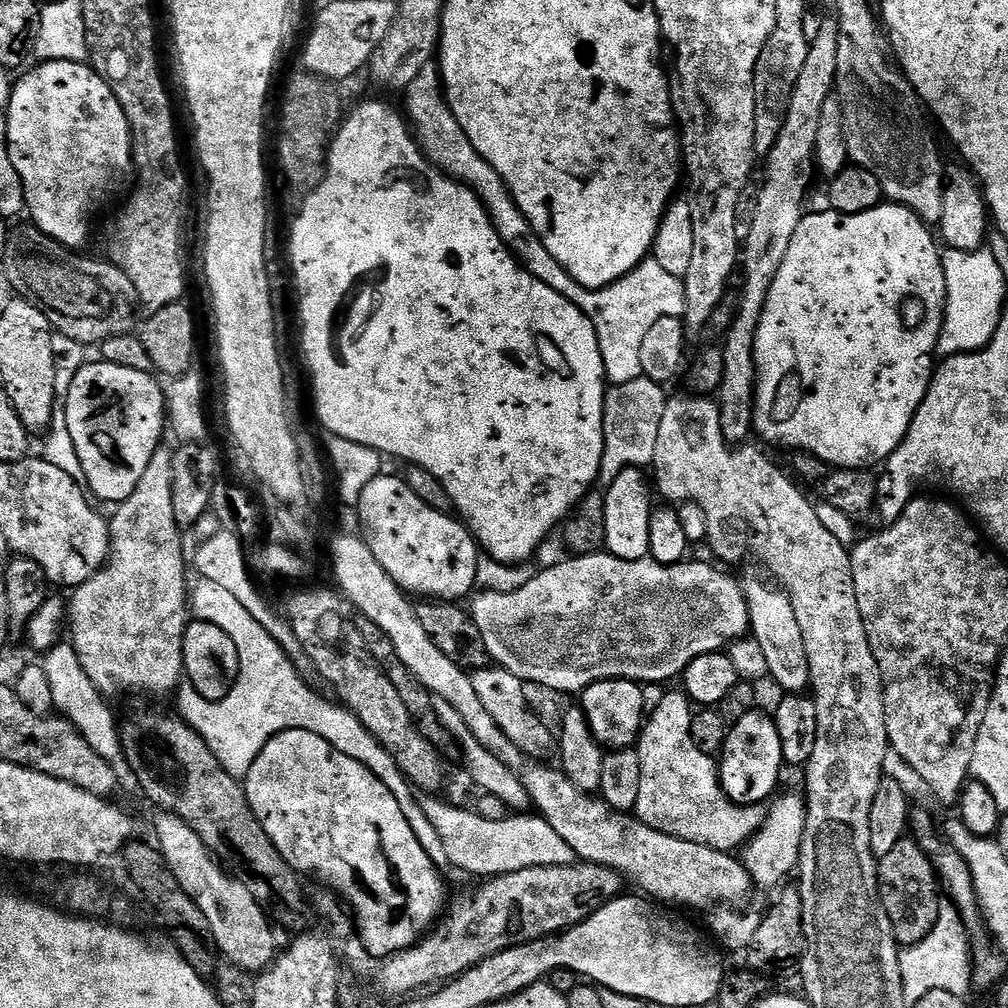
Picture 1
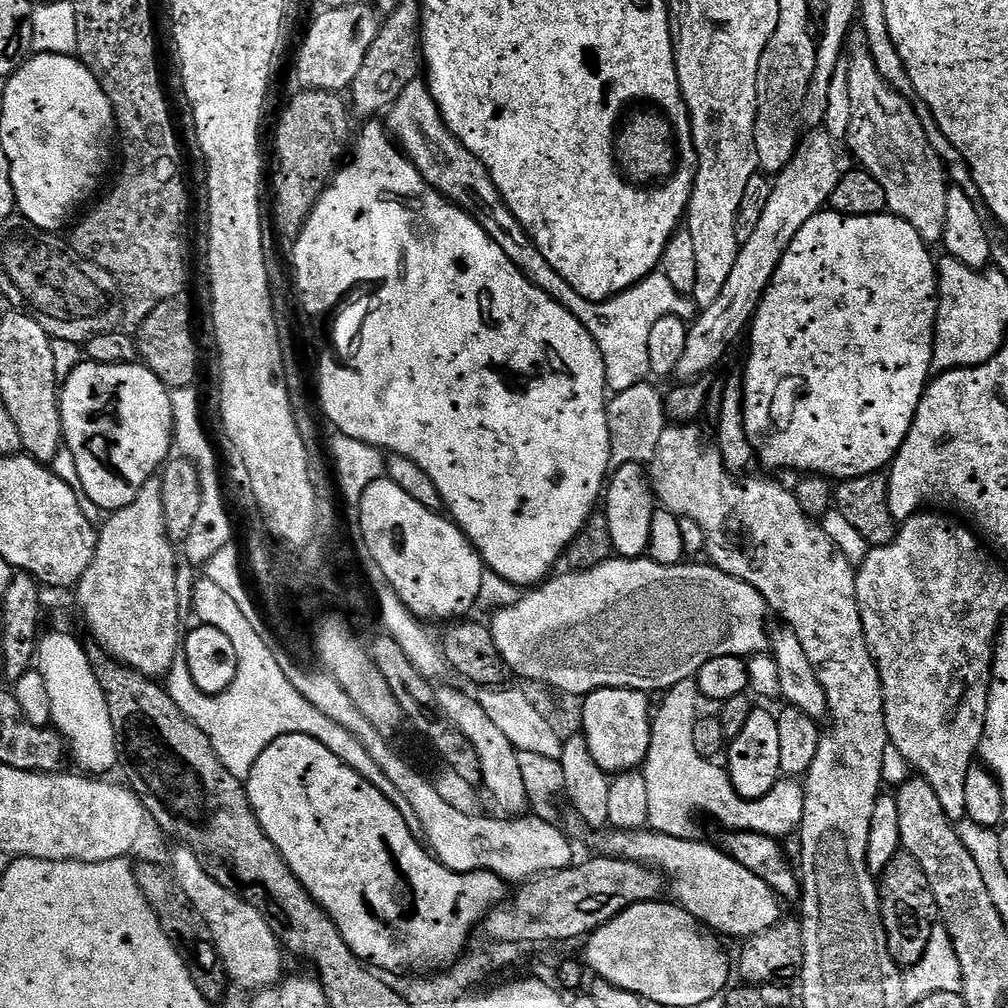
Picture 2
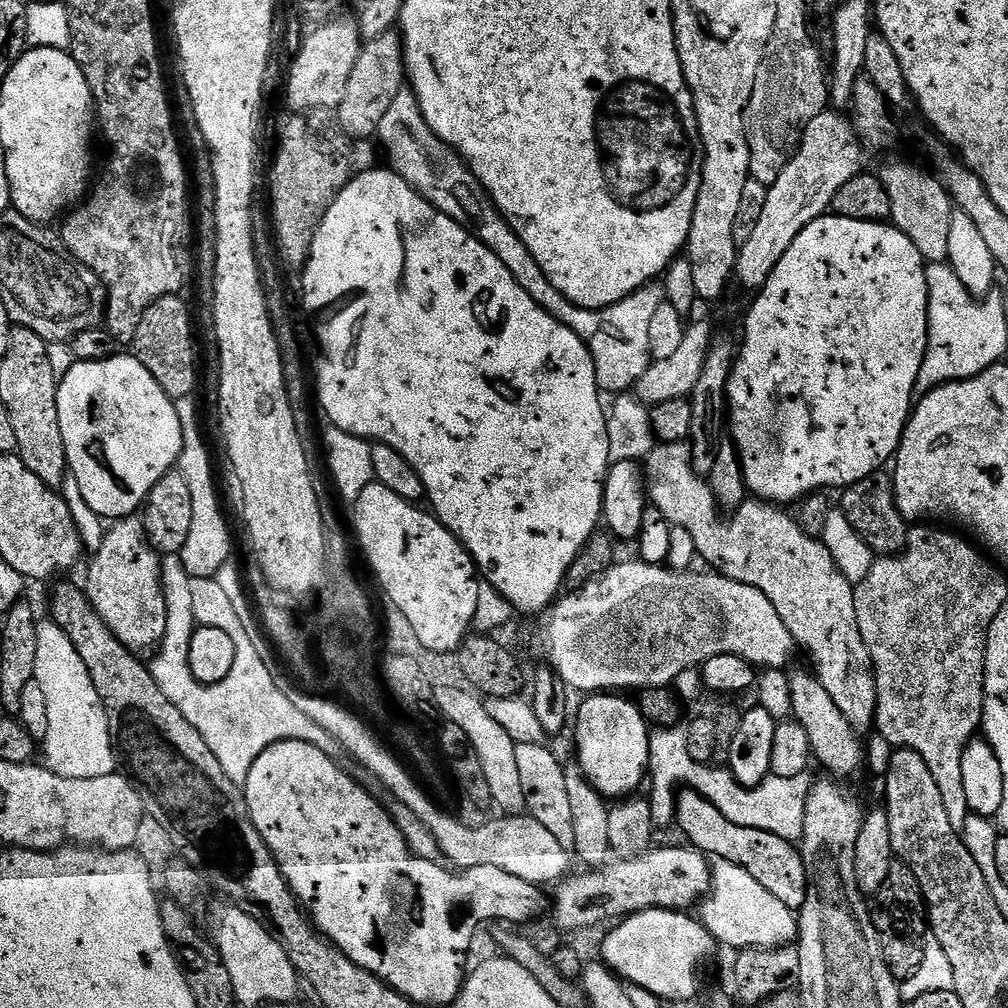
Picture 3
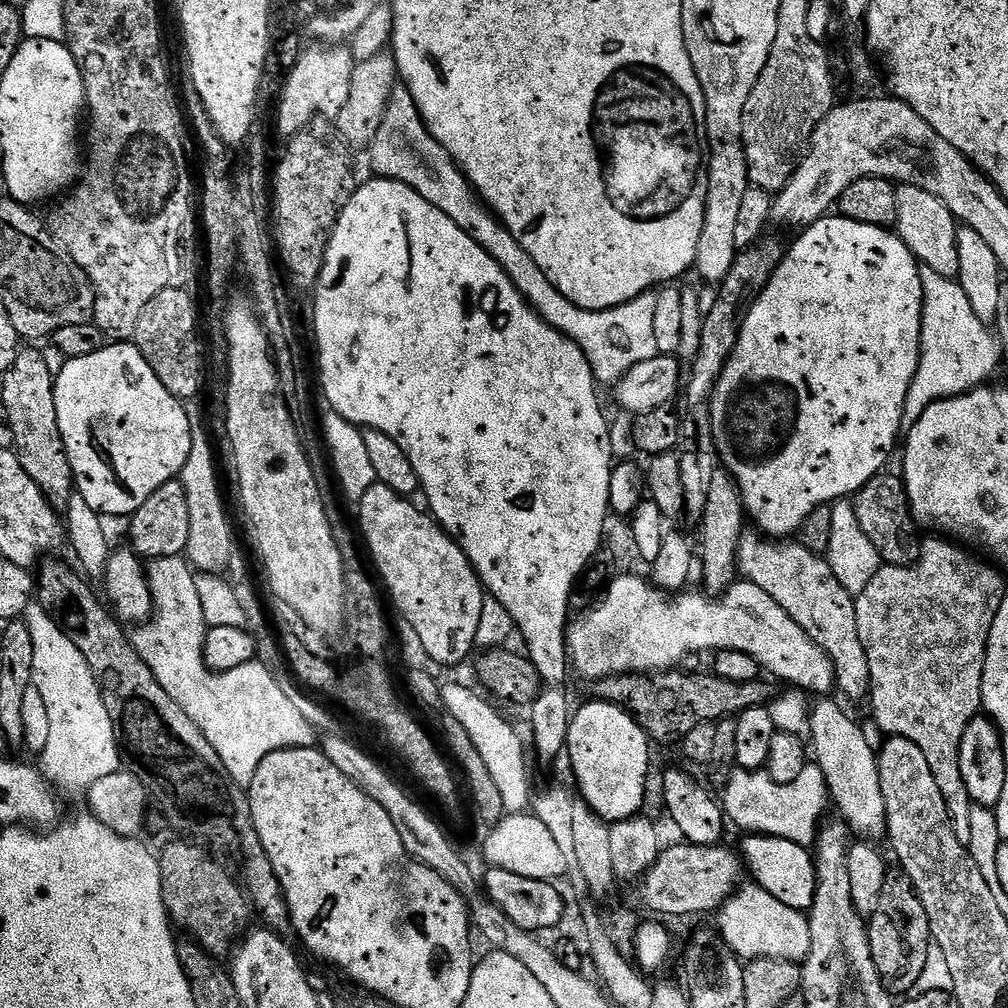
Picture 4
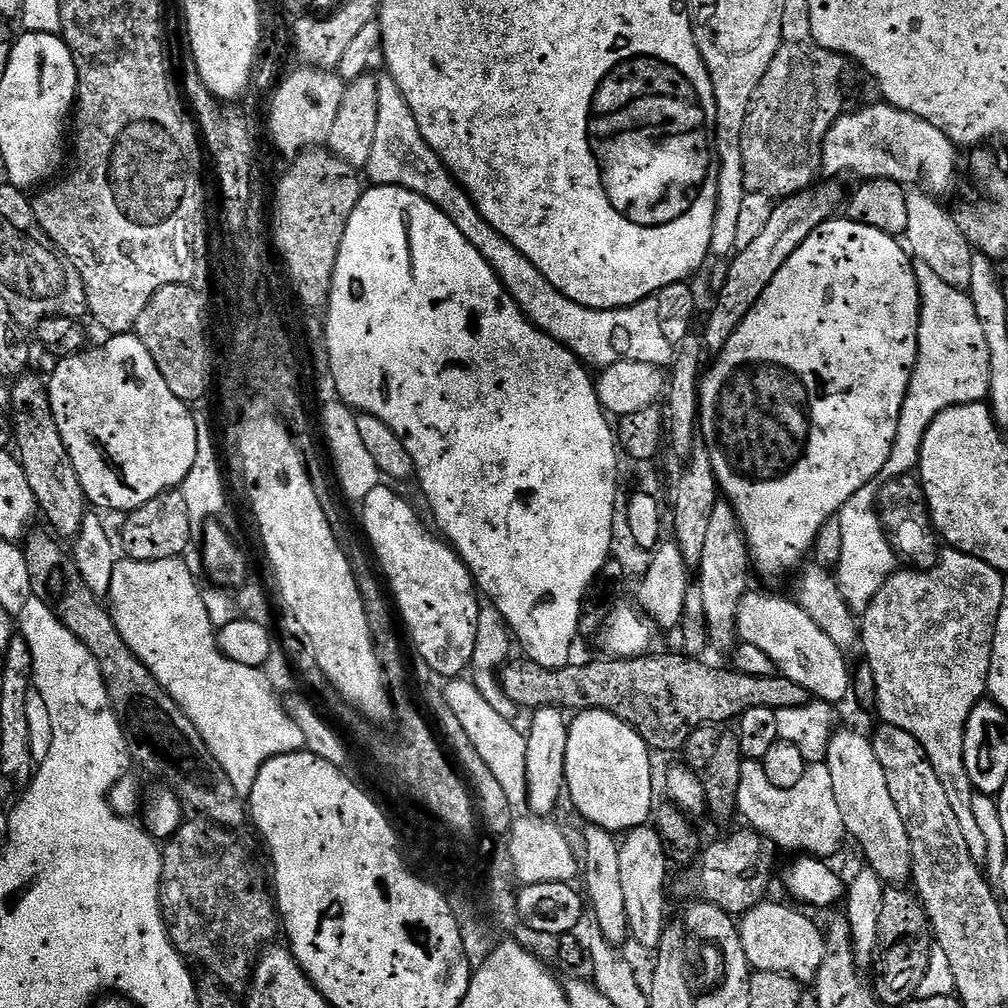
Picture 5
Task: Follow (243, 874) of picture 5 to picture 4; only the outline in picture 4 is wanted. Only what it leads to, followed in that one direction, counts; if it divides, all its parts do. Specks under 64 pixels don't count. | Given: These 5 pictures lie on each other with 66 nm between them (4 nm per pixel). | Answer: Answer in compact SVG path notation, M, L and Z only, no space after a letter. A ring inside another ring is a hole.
M176 838L173 844L166 845L164 853L161 851L158 856L162 894L171 923L177 929L185 928L188 931L185 933L213 956L224 958L249 931L248 919L254 916L254 909L247 891L235 879L232 881L223 866L215 864L207 854L199 843L184 838Z

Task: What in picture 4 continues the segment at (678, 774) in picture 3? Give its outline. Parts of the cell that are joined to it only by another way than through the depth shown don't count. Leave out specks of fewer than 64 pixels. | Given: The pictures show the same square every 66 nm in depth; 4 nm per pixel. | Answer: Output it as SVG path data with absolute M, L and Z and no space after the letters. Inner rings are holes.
M810 762L789 784L774 782L764 770L736 770L732 774L732 781L724 788L724 800L722 796L722 807L731 823L733 820L748 834L777 836L795 844L815 845L825 819L824 811L830 808L826 778L817 764Z

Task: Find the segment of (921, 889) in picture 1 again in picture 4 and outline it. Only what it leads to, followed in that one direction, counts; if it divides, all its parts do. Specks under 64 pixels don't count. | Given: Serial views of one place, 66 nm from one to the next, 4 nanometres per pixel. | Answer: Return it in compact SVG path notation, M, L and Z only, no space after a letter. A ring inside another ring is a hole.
M899 866L889 867L886 882L882 885L882 898L878 898L878 910L874 910L868 924L868 937L874 966L886 990L896 998L911 993L926 966L926 954L934 951L934 943L930 922L914 882Z

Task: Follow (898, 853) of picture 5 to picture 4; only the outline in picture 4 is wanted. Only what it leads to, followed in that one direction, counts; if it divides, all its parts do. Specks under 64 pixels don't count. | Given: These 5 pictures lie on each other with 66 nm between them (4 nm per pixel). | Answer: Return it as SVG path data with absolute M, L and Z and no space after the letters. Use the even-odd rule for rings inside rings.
M820 698L815 702L817 704L813 703L810 708L810 748L814 753L814 763L826 778L831 803L844 815L843 823L860 835L857 837L868 842L883 841L888 831L887 810L879 781L877 749L872 749L867 734L832 698Z

